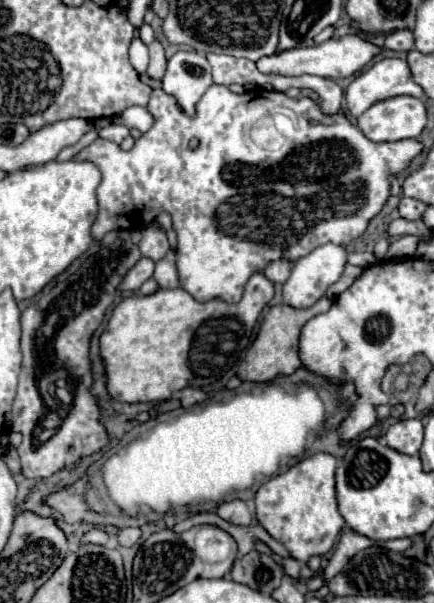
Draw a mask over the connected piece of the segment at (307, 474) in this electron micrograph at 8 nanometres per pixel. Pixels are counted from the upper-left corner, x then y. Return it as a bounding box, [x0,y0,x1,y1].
[256,454,344,562]

